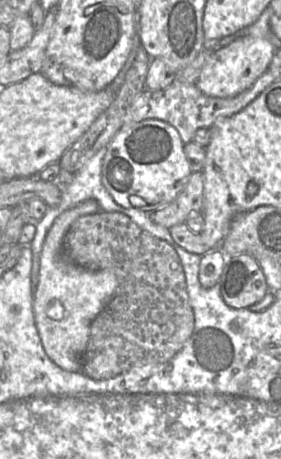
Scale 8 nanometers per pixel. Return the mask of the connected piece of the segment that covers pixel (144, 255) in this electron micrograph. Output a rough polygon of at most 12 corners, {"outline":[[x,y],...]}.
{"outline":[[124,213],[73,222],[62,251],[111,269],[81,372],[166,362],[193,332],[172,245]]}

